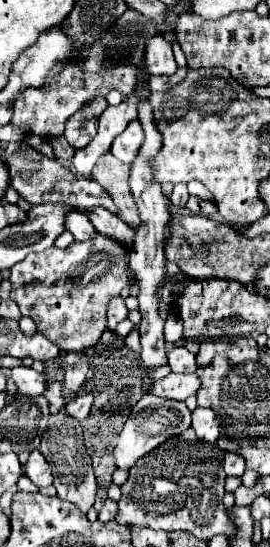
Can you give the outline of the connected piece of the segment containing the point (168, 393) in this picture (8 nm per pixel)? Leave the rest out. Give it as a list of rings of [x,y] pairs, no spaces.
[[[170,373],[164,379],[154,381],[150,393],[164,397],[164,399],[176,399],[176,401],[184,401],[186,397],[194,395],[200,389],[200,379],[190,373]]]

